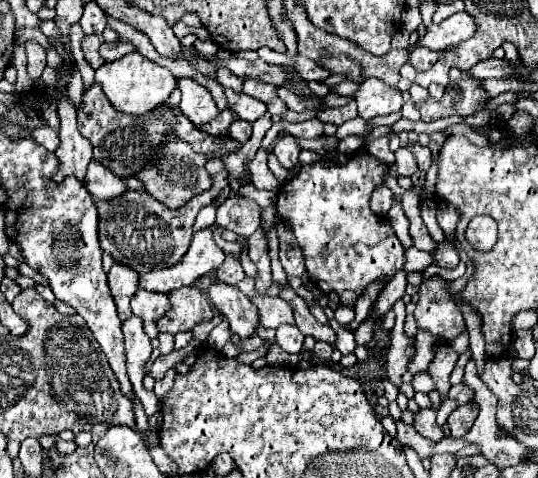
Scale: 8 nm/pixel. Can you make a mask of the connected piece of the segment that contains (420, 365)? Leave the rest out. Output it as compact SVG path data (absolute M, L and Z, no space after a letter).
M418 330L415 344L416 352L413 354L413 358L409 360L409 364L407 364L407 372L415 374L415 372L427 370L429 362L431 362L435 356L436 346L437 341L429 332Z

